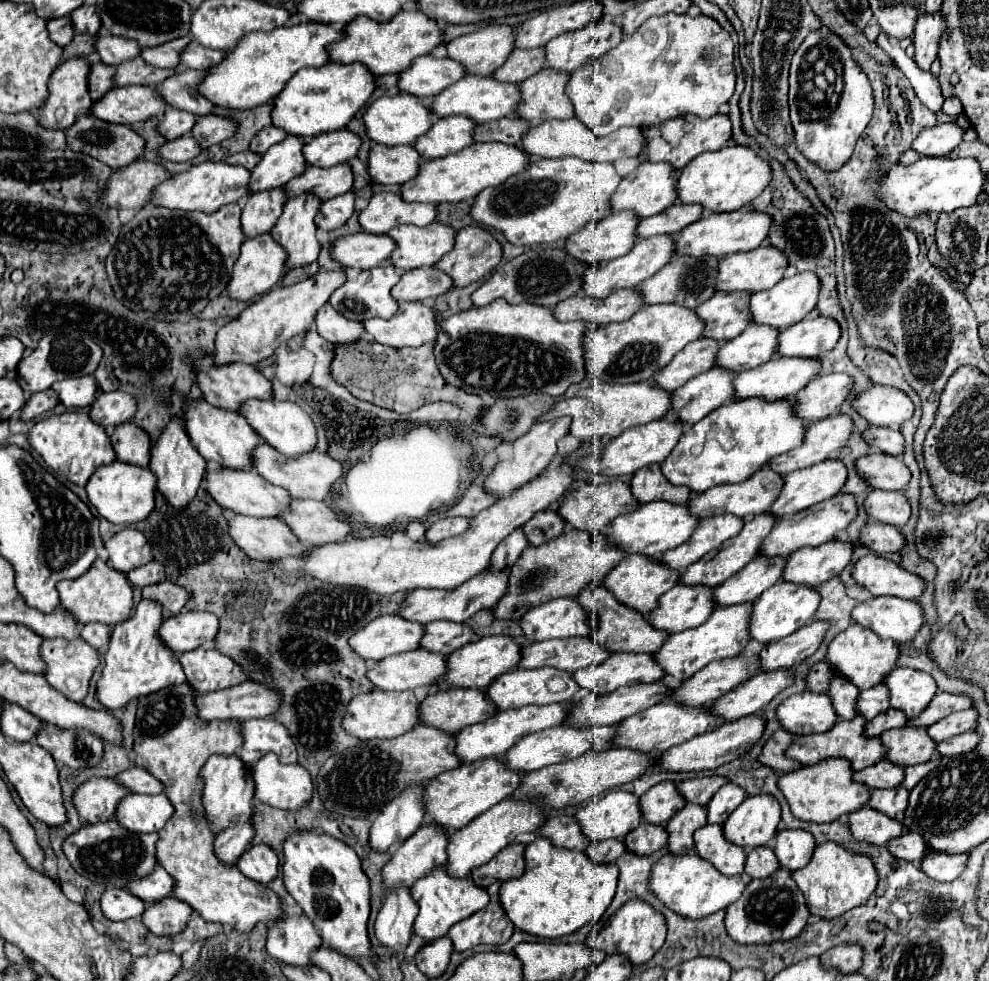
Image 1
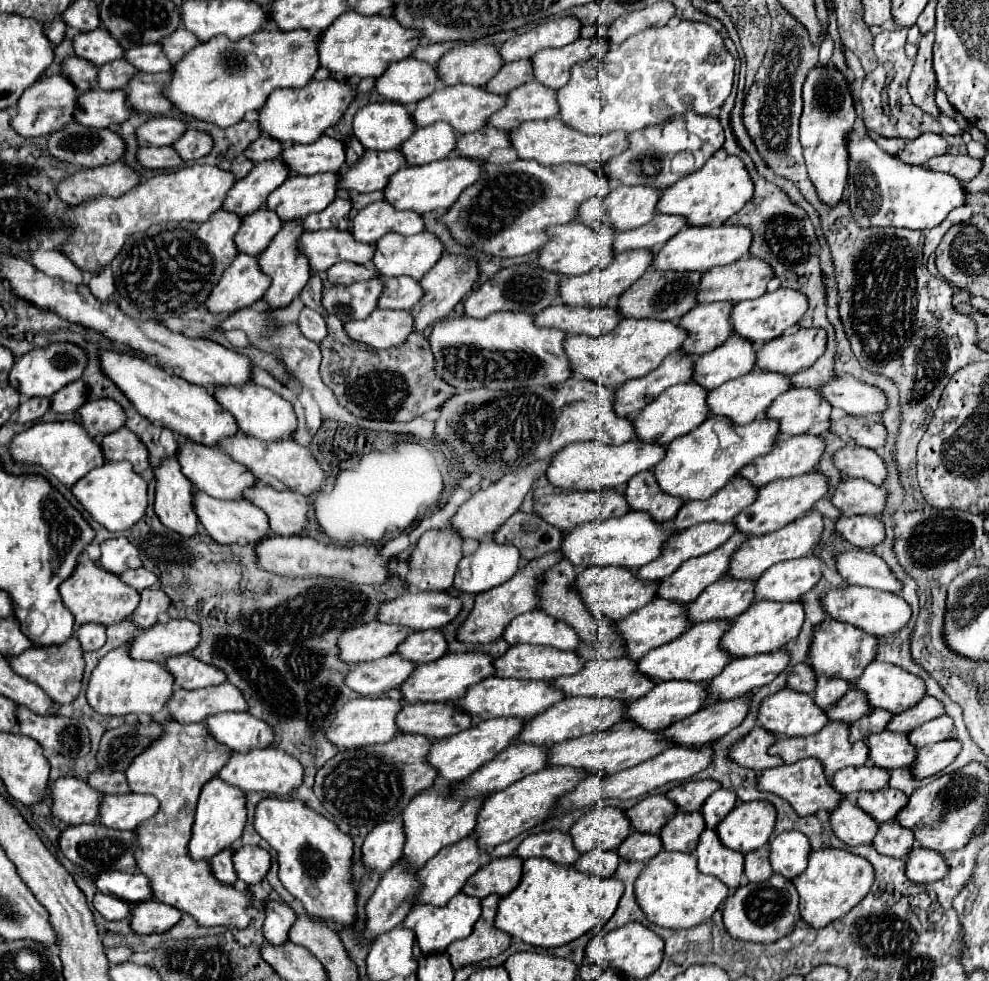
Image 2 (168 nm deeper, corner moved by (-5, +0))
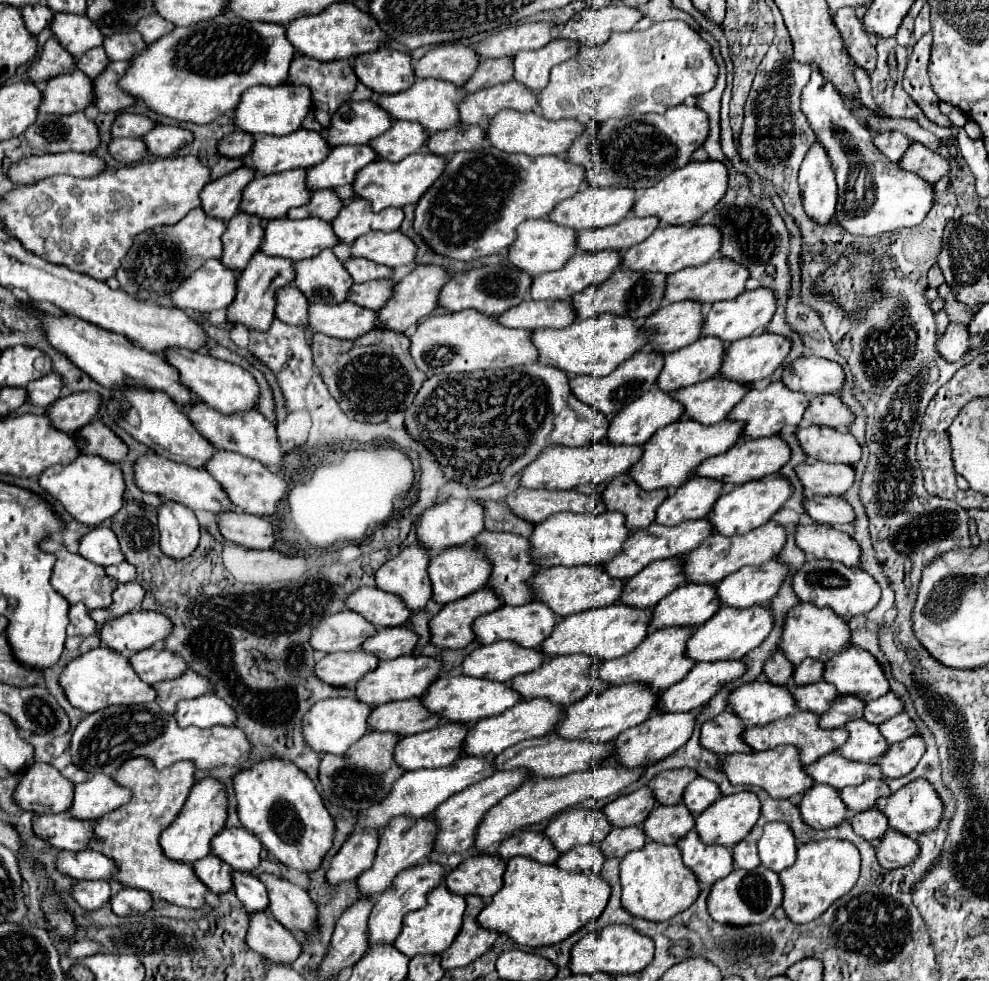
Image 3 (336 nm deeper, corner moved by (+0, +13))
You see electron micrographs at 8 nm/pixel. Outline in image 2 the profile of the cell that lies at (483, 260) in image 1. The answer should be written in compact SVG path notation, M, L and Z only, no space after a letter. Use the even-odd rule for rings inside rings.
M445 255L441 257L427 273L425 277L419 281L421 287L423 287L423 299L415 305L415 309L411 311L411 317L413 317L413 329L415 331L423 331L425 327L433 325L435 321L441 321L445 319L453 307L463 301L463 297L467 297L467 293L471 291L475 279L479 277L479 269L477 269L477 263L467 259L465 255Z

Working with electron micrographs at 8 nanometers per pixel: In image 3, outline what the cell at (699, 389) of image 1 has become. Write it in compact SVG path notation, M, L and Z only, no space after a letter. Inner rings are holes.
M652 388L650 392L644 392L644 396L632 400L628 406L624 406L616 418L610 420L610 428L608 428L608 442L614 444L644 444L658 428L664 428L672 422L678 422L684 414L684 406L668 392L660 390L660 388Z

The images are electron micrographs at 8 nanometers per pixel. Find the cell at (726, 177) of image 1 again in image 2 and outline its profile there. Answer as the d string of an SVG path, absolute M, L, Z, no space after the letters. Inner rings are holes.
M711 157L707 165L703 165L699 171L679 179L675 185L663 191L657 203L657 213L681 215L685 217L687 225L693 227L721 225L725 219L735 215L751 197L753 197L753 183L743 163L737 157L725 157L721 161L717 157Z

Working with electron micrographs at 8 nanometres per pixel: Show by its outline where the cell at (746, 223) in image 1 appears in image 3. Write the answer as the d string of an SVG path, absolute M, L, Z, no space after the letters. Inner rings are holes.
M660 224L644 242L628 248L622 256L622 266L638 270L638 272L664 272L674 274L688 266L700 266L714 258L714 254L720 250L720 228L714 224Z

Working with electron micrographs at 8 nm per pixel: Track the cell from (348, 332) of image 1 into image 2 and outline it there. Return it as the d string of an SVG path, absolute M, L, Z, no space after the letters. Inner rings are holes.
M303 307L301 309L297 327L301 329L303 337L307 337L311 341L317 341L319 343L325 337L325 319L317 311L313 311L309 307Z

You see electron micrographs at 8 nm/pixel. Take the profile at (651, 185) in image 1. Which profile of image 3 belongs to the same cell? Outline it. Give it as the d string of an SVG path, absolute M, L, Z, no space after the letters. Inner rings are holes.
M608 186L608 188L580 188L574 196L562 200L550 214L550 220L556 224L566 224L570 228L578 230L588 230L588 228L604 228L610 224L616 224L624 220L632 212L632 206L636 202L636 190L632 188L618 188L618 186Z

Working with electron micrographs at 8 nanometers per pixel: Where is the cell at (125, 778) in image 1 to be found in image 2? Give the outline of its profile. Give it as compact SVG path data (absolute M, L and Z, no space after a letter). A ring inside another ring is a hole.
M95 771L95 773L89 773L87 777L87 783L105 793L105 795L115 795L115 793L129 793L129 785L125 781L125 777L121 773L111 773L111 775L105 775L101 771Z

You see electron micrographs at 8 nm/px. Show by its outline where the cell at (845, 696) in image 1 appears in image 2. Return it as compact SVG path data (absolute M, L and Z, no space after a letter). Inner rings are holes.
M817 675L817 687L815 687L815 705L821 709L827 709L833 705L839 697L843 697L849 691L849 683L841 681L839 677L821 677Z

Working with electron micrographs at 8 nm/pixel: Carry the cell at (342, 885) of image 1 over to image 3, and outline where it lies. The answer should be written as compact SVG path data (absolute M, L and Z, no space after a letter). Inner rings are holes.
M266 760L234 776L238 816L246 830L254 832L276 862L300 872L314 872L332 848L336 834L334 818L322 804L312 780L294 764Z

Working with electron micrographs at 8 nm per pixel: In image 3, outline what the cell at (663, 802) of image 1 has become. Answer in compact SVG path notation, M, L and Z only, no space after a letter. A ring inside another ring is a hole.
M644 786L632 794L618 796L610 804L606 804L604 812L606 818L612 822L612 826L626 828L626 826L642 826L648 814L654 810L654 806L656 798L650 792L650 788Z

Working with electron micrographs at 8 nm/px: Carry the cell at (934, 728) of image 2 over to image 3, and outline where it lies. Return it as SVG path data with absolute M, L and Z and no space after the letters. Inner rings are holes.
M900 712L892 720L886 720L884 724L880 724L880 732L890 744L896 744L916 734L916 722L906 712Z

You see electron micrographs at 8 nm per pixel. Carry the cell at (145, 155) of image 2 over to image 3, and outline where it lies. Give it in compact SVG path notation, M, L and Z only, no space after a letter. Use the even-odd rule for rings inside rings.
M114 138L108 144L108 150L112 158L116 158L122 164L140 162L148 154L148 148L142 138Z

